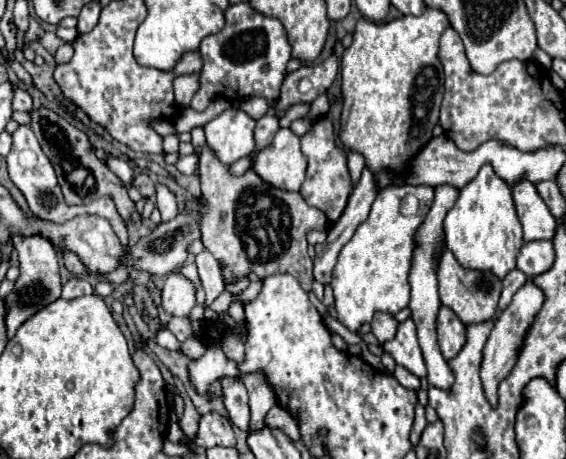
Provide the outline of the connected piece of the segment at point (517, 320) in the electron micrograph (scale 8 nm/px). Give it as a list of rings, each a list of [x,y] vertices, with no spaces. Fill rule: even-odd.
[[[526,283],[524,287],[520,287],[510,305],[496,317],[494,321],[494,329],[488,337],[488,343],[484,347],[484,361],[482,361],[482,371],[480,371],[480,377],[482,377],[482,385],[484,385],[484,393],[486,393],[486,399],[490,401],[492,407],[498,405],[498,383],[508,377],[508,373],[512,371],[514,363],[516,363],[516,355],[522,347],[522,341],[524,341],[524,335],[532,323],[532,319],[536,317],[536,313],[540,311],[544,303],[544,293],[534,285],[534,283]]]

